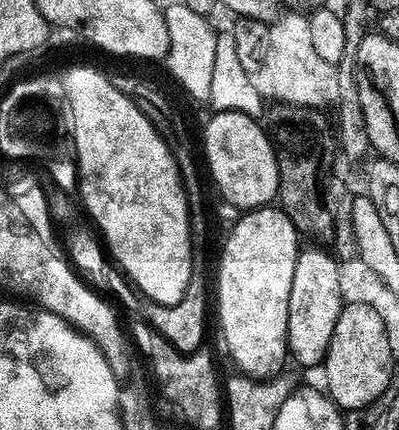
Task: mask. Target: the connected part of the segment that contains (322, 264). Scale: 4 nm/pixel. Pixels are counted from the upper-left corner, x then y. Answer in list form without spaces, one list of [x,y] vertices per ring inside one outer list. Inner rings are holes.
[[[300,250],[293,269],[293,289],[289,293],[287,349],[290,358],[303,367],[318,368],[327,358],[329,341],[344,306],[337,259],[327,251]]]

